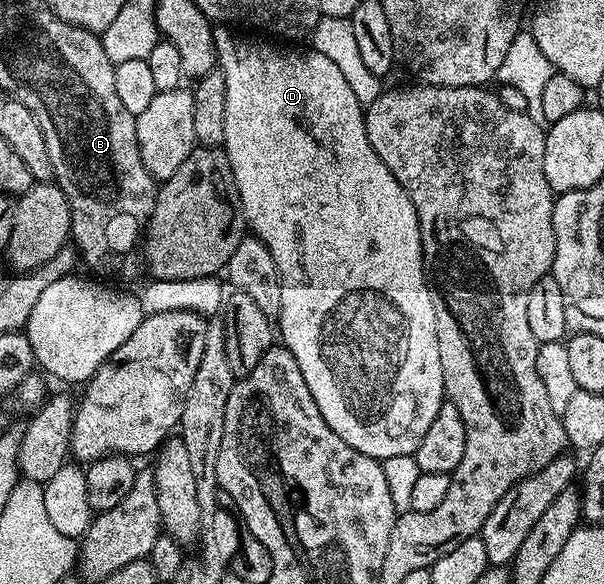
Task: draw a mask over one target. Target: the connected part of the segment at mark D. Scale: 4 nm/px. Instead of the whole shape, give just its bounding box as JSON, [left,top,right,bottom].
[212,26,446,462]

